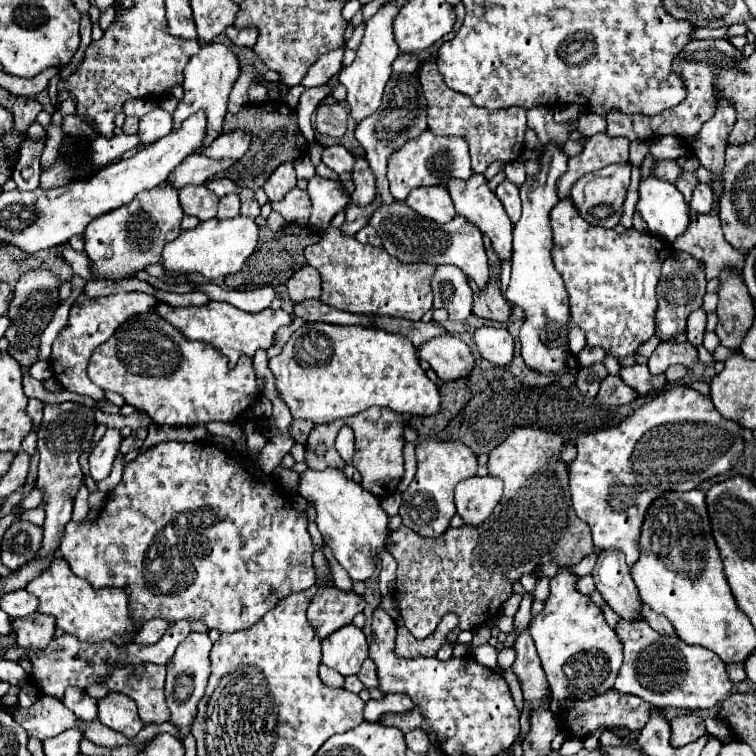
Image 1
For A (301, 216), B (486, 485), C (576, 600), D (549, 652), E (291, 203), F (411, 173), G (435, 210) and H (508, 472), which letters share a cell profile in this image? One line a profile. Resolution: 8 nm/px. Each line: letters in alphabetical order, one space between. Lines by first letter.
A E
B
C D
F
G
H

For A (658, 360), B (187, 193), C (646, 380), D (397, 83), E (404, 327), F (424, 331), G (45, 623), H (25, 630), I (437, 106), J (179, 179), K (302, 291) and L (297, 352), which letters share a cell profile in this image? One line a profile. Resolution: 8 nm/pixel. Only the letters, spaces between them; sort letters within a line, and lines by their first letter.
A
B
C
D
E F
G H
I
J
K
L

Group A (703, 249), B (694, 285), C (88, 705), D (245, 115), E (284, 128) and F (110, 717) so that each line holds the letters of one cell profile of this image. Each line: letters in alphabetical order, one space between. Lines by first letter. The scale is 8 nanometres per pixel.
A
B
C
D E
F

